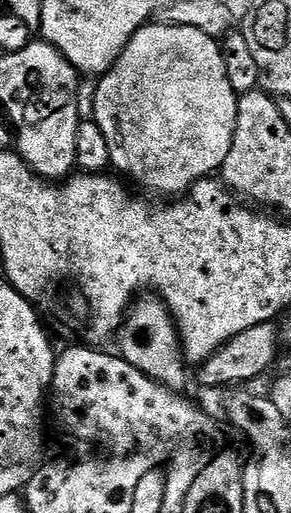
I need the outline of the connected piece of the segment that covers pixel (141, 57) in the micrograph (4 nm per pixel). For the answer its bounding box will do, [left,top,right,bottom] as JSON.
[93,22,239,198]

